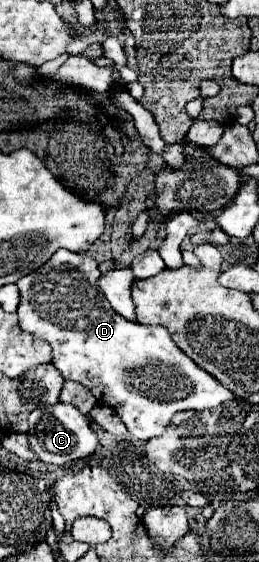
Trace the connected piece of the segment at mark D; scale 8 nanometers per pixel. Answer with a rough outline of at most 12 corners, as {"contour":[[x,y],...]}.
{"contour":[[86,253],[16,283],[50,343],[140,441],[178,411],[240,399],[166,327],[126,321]]}

